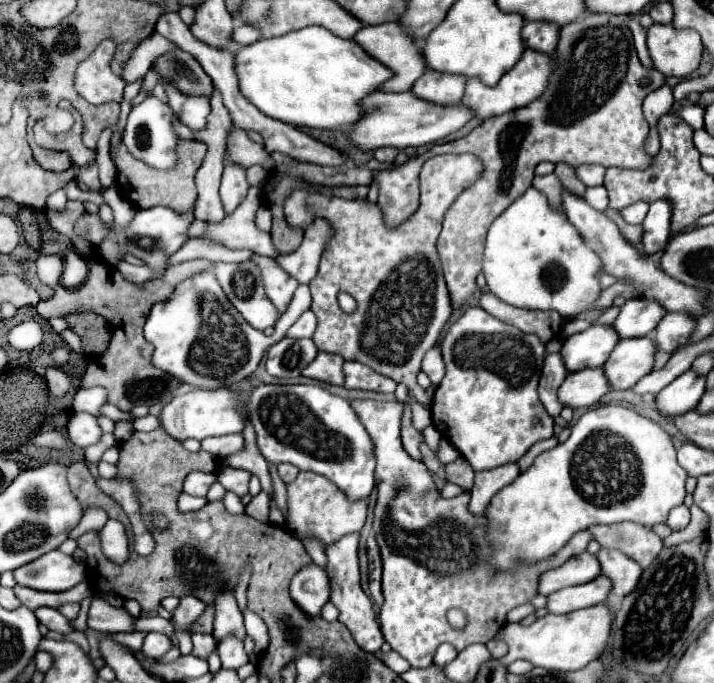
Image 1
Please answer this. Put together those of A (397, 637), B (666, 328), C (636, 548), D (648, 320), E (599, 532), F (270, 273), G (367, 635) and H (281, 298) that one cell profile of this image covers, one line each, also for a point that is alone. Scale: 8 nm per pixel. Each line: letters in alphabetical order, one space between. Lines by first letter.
A
B
C E
D
F H
G

